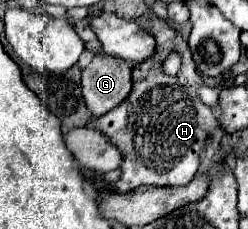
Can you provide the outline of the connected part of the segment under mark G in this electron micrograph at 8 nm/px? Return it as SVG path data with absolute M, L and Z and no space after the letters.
M97 54L81 74L81 90L93 116L103 116L131 92L131 66L125 60Z

